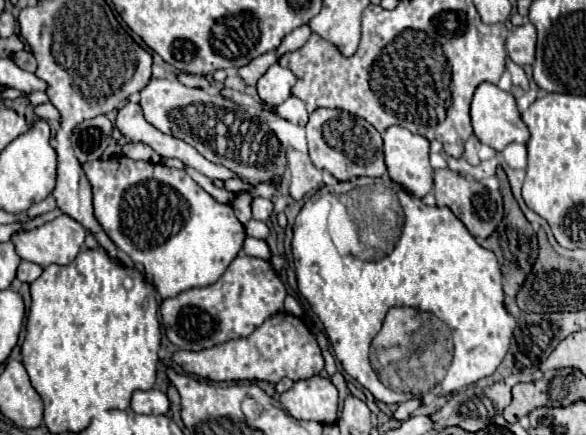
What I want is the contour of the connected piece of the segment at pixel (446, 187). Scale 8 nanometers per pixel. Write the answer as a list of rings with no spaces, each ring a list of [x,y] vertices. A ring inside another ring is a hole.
[[[478,139],[478,141],[480,145],[474,148],[474,150],[476,151],[476,156],[478,156],[476,158],[479,158],[480,162],[473,162],[473,147],[468,147],[467,142],[465,143],[466,149],[462,157],[458,159],[464,159],[468,165],[476,167],[476,165],[480,165],[482,161],[488,161],[488,159],[494,159],[494,157],[496,157],[496,159],[498,159],[496,173],[490,175],[490,177],[486,177],[486,179],[480,179],[480,181],[478,181],[478,179],[474,179],[472,175],[462,175],[462,173],[458,173],[458,171],[452,171],[448,166],[445,169],[434,170],[434,197],[436,197],[436,205],[438,205],[438,207],[450,207],[452,213],[466,225],[466,229],[468,229],[478,241],[482,241],[482,239],[490,237],[492,231],[496,229],[496,225],[502,221],[502,194],[500,192],[499,182],[502,182],[502,175],[504,175],[504,179],[506,179],[507,176],[500,164],[504,161],[502,151],[492,149],[490,145],[482,143],[480,139]]]

